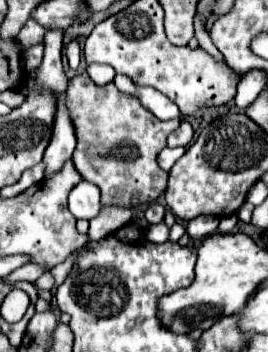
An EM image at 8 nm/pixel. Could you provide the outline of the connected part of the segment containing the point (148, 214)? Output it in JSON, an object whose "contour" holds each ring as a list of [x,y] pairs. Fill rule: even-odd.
{"contour":[[[152,204],[149,209],[145,211],[145,219],[149,223],[161,223],[163,221],[163,213],[165,213],[165,208],[160,204]]]}

